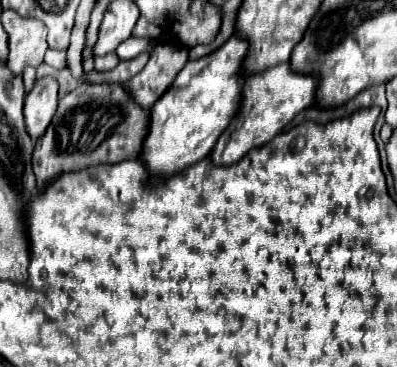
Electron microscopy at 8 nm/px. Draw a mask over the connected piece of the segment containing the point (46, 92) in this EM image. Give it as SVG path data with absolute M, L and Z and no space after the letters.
M41 77L37 79L35 87L25 97L25 127L27 133L37 141L47 125L51 123L55 111L57 111L57 81L53 77Z

